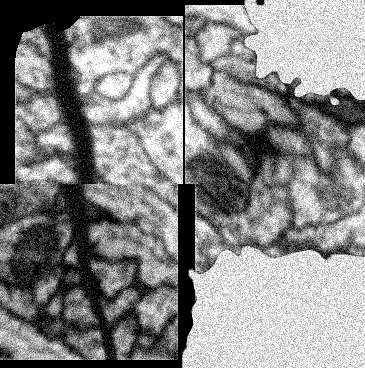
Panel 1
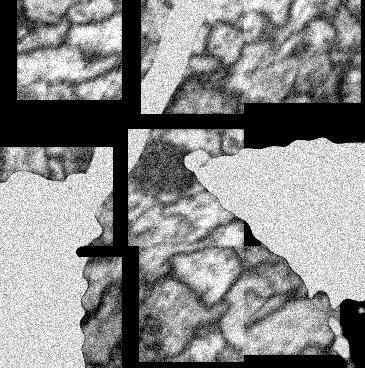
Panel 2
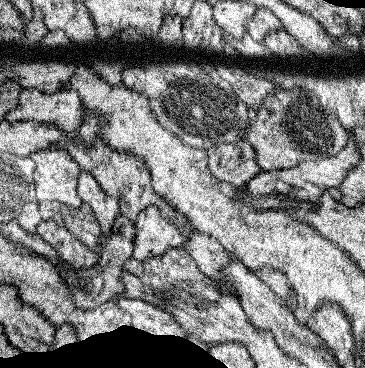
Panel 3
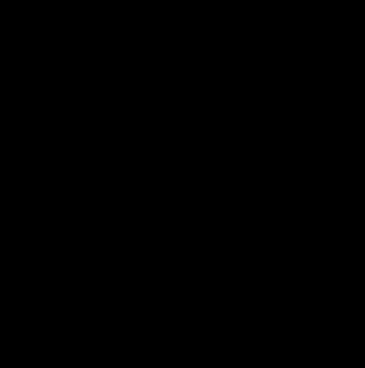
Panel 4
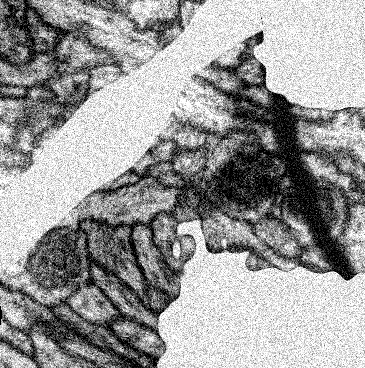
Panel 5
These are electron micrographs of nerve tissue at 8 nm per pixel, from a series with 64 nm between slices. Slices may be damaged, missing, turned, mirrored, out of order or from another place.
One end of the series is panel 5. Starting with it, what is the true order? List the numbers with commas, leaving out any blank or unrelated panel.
5, 3, 2, 1

